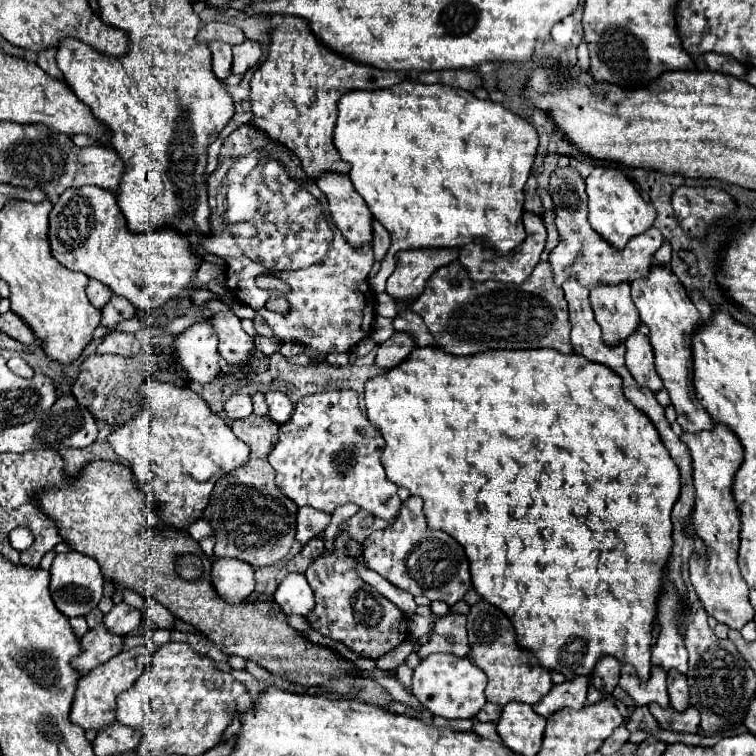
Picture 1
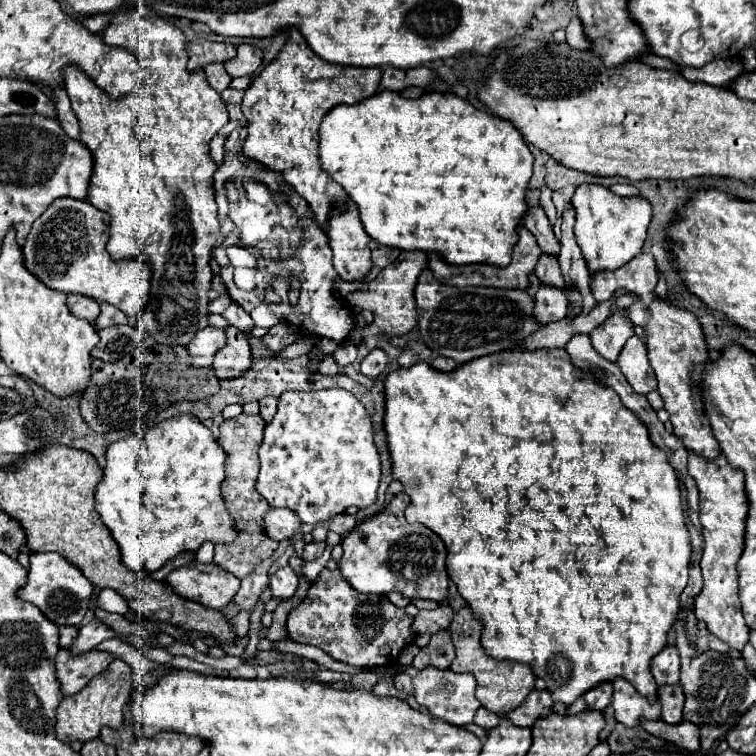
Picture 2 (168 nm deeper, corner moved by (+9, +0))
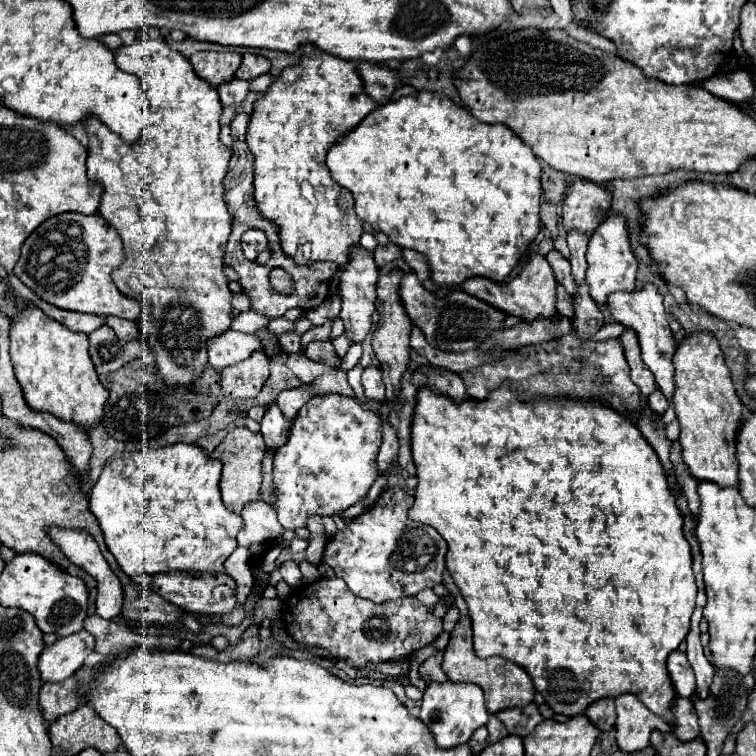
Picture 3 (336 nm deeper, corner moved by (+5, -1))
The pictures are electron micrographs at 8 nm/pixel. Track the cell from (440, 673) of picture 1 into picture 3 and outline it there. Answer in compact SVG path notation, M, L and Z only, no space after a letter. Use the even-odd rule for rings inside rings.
M444 682L440 686L428 686L422 698L422 706L420 706L420 720L430 728L430 732L434 734L434 742L440 748L454 748L460 744L466 744L472 734L480 728L486 726L488 722L488 710L484 704L484 696L482 696L482 688L476 684L468 684L468 682Z

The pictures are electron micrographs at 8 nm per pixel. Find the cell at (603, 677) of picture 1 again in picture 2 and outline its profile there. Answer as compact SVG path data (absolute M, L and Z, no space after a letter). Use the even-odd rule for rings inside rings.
M602 681L600 685L584 693L584 701L588 703L588 709L598 709L598 711L606 709L606 705L610 703L610 697L612 697L612 683L606 683L606 681Z

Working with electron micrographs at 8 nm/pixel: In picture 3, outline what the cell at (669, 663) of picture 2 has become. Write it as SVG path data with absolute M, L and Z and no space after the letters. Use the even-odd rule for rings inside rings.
M676 650L668 656L668 672L674 682L676 694L690 698L696 690L696 680L694 680L694 670L684 652Z

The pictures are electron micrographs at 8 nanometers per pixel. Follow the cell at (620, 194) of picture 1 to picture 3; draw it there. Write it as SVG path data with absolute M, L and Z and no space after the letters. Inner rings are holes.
M612 210L606 214L604 222L590 236L586 258L588 258L586 280L588 280L588 286L590 286L590 296L596 304L604 306L612 292L620 292L620 290L622 292L632 292L634 290L638 262L636 262L636 256L630 248L626 222L624 222L624 218L620 218L620 214L612 212Z

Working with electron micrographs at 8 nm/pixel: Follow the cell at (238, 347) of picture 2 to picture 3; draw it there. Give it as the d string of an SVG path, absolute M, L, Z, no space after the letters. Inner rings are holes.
M258 350L256 354L252 354L252 358L236 366L228 366L228 370L220 372L220 378L222 378L220 384L222 384L224 396L242 398L242 400L256 398L268 374L270 374L270 360L262 350Z

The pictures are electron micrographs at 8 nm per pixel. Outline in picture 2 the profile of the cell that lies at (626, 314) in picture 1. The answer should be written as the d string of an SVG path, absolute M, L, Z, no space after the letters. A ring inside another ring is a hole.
M610 317L590 333L593 348L608 361L616 361L624 343L634 335L634 325L626 317Z

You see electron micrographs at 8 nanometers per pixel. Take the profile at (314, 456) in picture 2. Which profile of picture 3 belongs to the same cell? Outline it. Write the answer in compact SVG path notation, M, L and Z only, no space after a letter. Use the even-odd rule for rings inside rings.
M340 394L312 396L296 414L288 442L274 456L274 486L276 502L272 504L278 512L278 522L286 530L306 526L306 520L314 514L332 516L362 500L378 476L378 450L382 444L382 420L376 412L364 408L356 400Z

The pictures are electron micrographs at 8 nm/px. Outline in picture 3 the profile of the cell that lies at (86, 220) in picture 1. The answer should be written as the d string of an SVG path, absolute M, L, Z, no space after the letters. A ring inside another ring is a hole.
M60 214L56 218L48 218L48 222L42 222L22 244L20 260L14 266L14 274L52 306L72 310L72 312L86 312L86 314L98 314L98 316L118 316L124 320L136 320L140 316L140 306L132 302L132 298L124 298L114 282L111 274L124 261L123 245L120 236L110 228L100 214L84 216L84 214Z

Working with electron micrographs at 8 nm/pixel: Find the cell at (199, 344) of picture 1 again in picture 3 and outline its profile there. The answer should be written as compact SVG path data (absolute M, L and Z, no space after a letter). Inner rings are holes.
M226 330L224 334L220 334L220 338L212 338L208 346L208 360L210 366L220 372L246 360L256 350L262 350L262 342L254 334Z

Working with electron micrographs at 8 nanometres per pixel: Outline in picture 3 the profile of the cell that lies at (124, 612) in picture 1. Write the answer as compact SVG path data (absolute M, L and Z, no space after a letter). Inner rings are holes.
M80 630L68 638L58 638L40 654L38 672L42 682L62 682L84 666L86 656L94 650L94 636Z

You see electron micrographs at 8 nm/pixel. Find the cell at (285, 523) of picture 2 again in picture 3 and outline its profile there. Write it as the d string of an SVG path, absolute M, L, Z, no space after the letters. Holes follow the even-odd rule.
M262 500L248 502L240 516L244 520L244 526L238 532L238 544L244 548L248 548L250 544L268 542L276 536L282 536L284 532L276 518L276 510Z

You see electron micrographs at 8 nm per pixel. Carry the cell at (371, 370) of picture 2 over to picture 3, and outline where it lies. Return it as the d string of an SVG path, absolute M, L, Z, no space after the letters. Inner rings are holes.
M368 366L362 374L362 388L364 388L364 396L376 402L386 402L386 394L384 394L384 382L382 382L382 374L378 366Z

